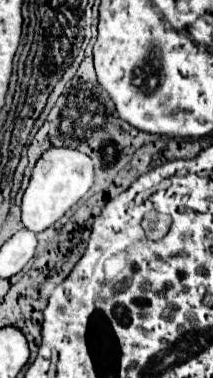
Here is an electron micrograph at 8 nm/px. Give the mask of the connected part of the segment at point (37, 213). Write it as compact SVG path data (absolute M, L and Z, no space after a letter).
M70 147L48 149L32 171L30 185L22 197L22 223L28 231L40 233L54 225L72 205L76 205L94 183L94 167L90 157Z

